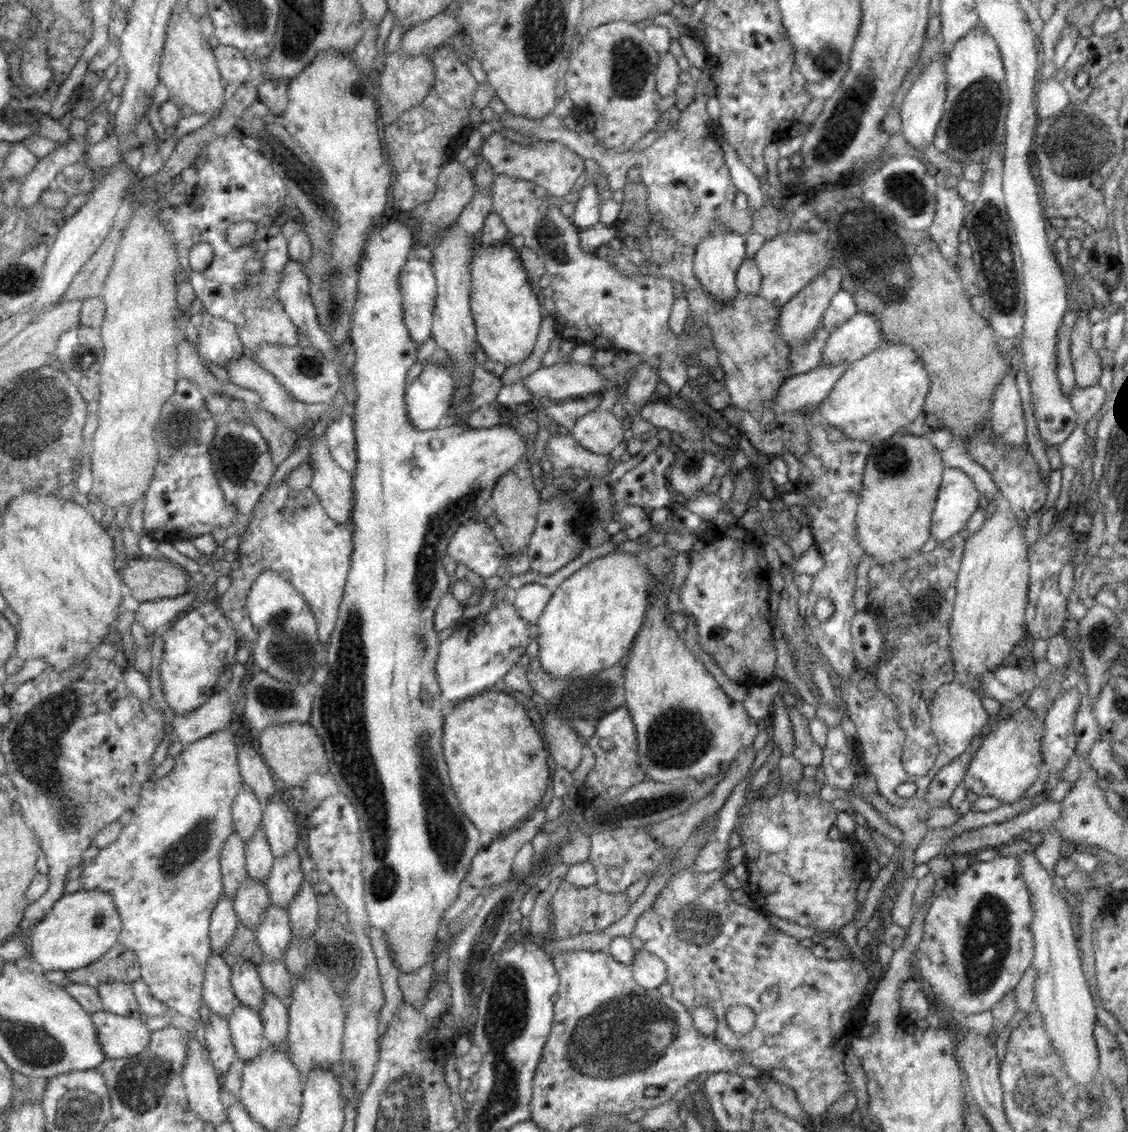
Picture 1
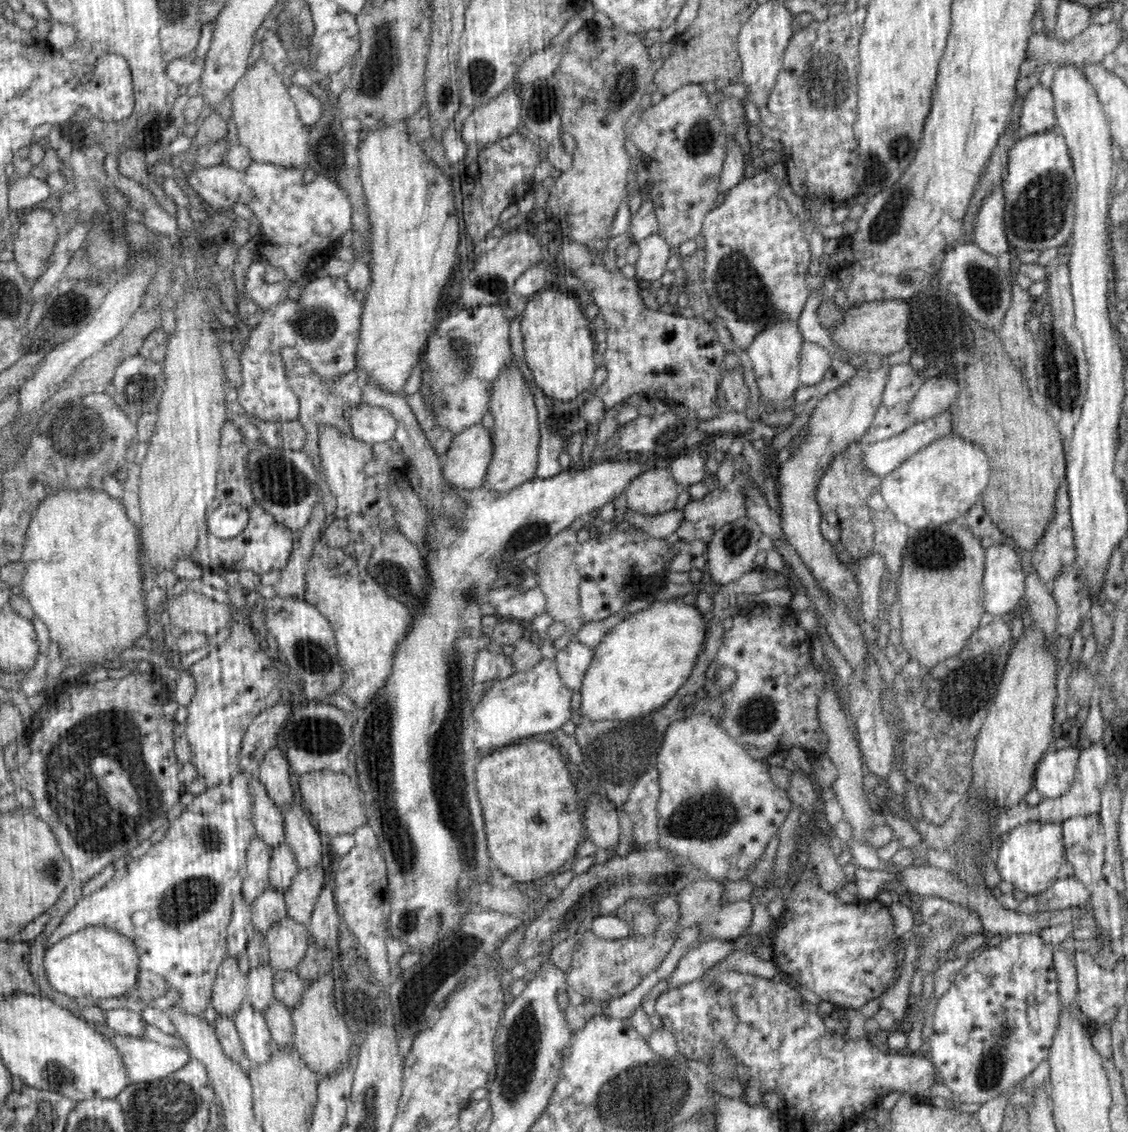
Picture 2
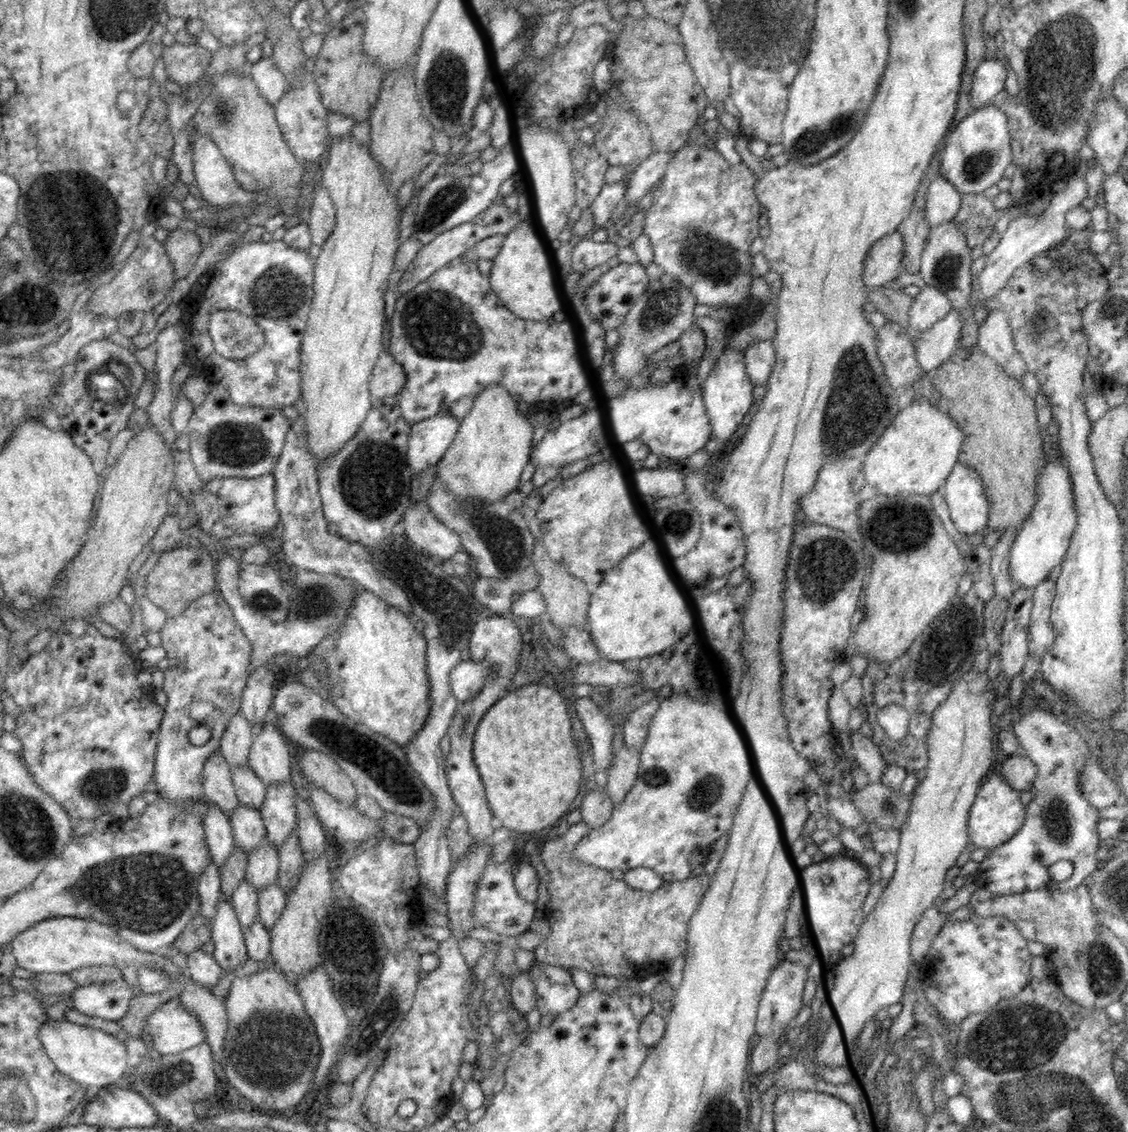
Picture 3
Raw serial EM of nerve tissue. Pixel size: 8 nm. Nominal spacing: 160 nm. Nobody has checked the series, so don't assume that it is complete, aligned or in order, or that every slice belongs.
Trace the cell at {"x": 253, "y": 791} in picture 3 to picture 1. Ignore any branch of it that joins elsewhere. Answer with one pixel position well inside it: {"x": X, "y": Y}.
{"x": 259, "y": 859}

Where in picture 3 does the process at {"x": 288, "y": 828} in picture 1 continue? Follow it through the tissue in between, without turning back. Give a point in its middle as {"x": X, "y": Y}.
{"x": 268, "y": 757}

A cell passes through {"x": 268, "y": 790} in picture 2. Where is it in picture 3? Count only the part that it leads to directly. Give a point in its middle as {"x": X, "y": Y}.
{"x": 256, "y": 698}

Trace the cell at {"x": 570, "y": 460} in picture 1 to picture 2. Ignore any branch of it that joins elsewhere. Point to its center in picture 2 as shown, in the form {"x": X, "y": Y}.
{"x": 661, "y": 526}

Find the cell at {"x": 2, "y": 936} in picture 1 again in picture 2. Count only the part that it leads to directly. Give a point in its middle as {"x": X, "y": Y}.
{"x": 18, "y": 872}

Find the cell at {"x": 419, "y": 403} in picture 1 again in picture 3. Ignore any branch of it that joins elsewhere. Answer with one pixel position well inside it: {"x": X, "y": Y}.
{"x": 430, "y": 440}

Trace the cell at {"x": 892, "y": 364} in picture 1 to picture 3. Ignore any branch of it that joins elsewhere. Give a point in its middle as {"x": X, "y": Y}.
{"x": 919, "y": 447}

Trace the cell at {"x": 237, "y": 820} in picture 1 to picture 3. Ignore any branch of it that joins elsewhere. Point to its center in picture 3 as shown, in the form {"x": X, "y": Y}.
{"x": 236, "y": 745}

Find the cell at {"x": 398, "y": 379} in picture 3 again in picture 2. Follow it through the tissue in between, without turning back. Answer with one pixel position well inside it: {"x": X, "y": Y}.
{"x": 369, "y": 423}

